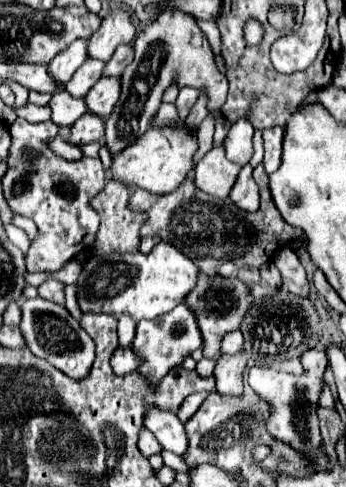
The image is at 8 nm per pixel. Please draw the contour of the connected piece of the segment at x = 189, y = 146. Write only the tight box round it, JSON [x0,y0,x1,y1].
[109,119,199,195]

